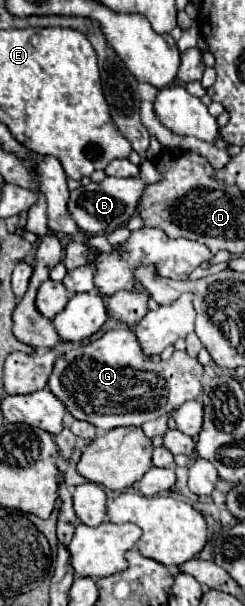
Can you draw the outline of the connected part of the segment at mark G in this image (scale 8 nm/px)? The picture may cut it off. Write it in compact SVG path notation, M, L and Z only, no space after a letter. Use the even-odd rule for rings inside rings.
M120 326L116 330L108 330L100 340L68 350L64 356L56 360L56 368L50 374L50 390L66 404L68 412L76 420L86 420L100 430L112 430L118 426L142 426L148 420L154 420L162 414L178 410L184 402L196 400L202 392L200 378L204 374L204 366L198 356L190 356L186 350L174 350L168 360L150 360L142 352L142 346L130 326Z

